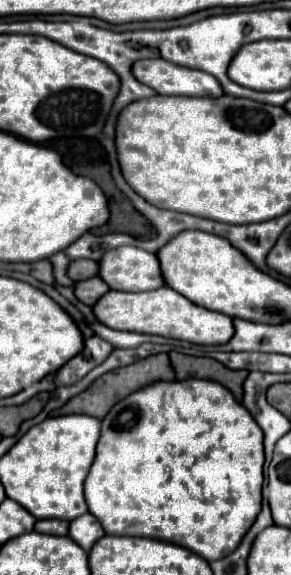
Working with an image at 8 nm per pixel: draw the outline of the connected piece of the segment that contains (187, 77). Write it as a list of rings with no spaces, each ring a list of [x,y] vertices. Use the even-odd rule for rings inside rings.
[[[140,59],[134,63],[134,77],[156,89],[160,95],[222,97],[220,81],[204,71],[174,65],[164,59]]]

